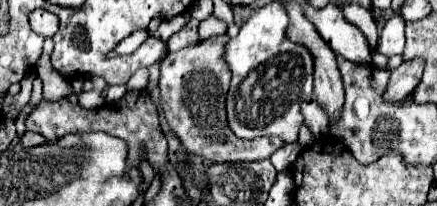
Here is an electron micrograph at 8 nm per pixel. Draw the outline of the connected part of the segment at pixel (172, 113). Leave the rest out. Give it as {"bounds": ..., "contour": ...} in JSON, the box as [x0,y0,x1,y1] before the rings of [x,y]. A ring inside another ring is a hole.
{"bounds":[161,35,281,163],"contour":[[[229,35],[211,37],[205,41],[199,41],[193,47],[183,47],[175,53],[169,53],[161,61],[161,107],[165,113],[165,119],[173,133],[179,137],[181,145],[203,159],[207,163],[217,161],[261,161],[269,159],[281,145],[277,137],[259,137],[259,139],[239,139],[227,123],[225,113],[225,97],[231,83],[231,69],[225,61],[225,45],[229,41]]]}

